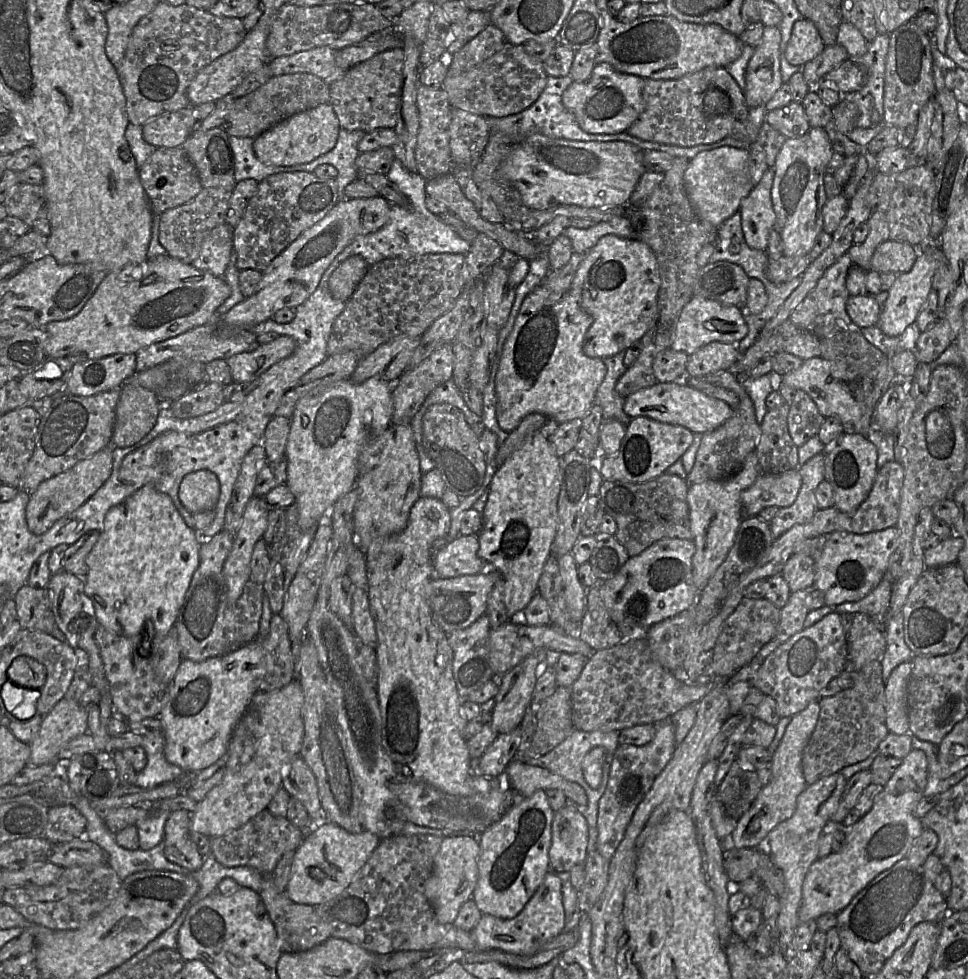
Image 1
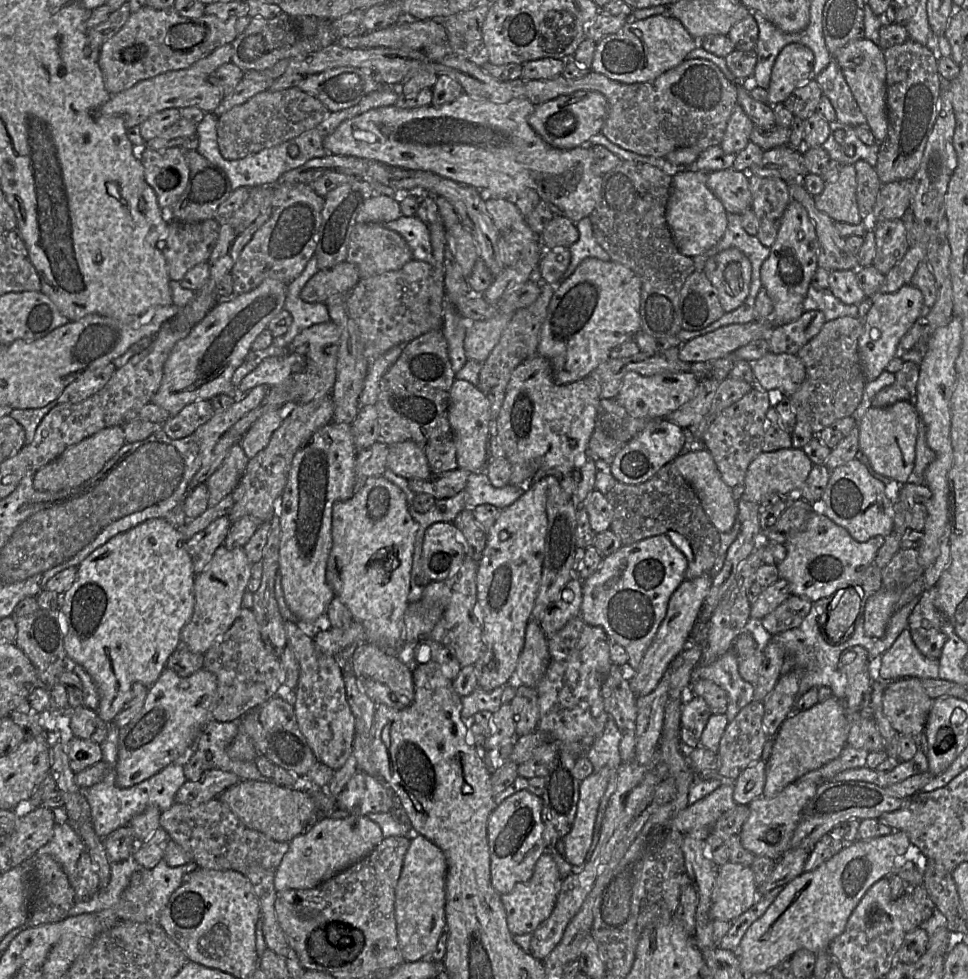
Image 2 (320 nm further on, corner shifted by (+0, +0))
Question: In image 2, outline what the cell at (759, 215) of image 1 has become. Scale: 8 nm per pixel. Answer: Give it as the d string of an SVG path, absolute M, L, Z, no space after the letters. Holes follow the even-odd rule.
M734 169L709 172L707 186L721 201L727 213L742 214L752 208L747 172Z

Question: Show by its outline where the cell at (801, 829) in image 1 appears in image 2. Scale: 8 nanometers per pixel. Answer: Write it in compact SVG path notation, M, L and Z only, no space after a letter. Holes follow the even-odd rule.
M795 781L773 797L761 795L751 801L747 805L750 813L741 831L742 846L755 856L779 860L791 849L790 842L799 824L802 810L814 797L817 788L811 781Z

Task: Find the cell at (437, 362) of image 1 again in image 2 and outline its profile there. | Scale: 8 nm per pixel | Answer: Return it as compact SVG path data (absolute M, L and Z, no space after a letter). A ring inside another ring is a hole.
M377 441L370 447L358 452L355 461L355 486L354 493L359 491L370 477L379 477L384 474L387 469L386 461L389 446Z

